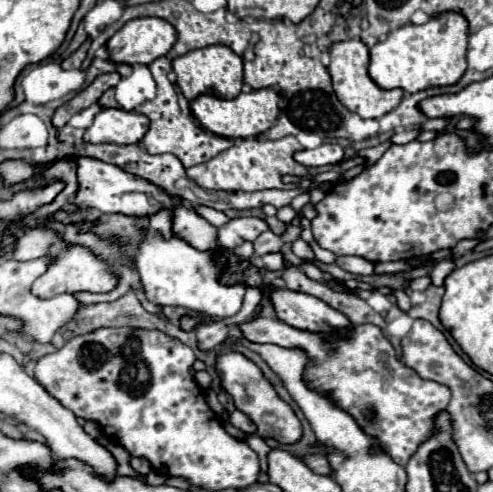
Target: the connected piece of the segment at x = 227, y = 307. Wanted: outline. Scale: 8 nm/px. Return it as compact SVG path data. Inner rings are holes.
M143 235L135 255L135 265L145 287L145 297L155 305L185 307L189 311L205 313L205 317L217 317L217 319L237 315L241 309L245 287L221 285L219 263L213 261L213 255L209 251L197 251L179 237L165 241L159 235L155 237Z

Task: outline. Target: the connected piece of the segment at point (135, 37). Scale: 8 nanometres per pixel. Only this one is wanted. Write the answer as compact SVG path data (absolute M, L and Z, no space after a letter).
M139 17L127 21L109 41L109 59L119 65L151 65L163 57L177 41L177 31L171 23L157 17Z

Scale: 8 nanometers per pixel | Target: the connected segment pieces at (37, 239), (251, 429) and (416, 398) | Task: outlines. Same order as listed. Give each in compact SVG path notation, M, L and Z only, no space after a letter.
M40 223L36 227L23 230L24 233L17 239L16 249L11 257L17 261L31 261L31 259L39 259L39 257L51 257L53 259L53 265L49 265L49 269L33 283L33 295L37 297L53 297L53 295L59 295L59 293L77 293L77 291L91 291L91 293L109 293L113 291L117 285L119 285L119 275L107 265L105 259L99 259L91 249L79 245L79 243L67 243L63 239L60 233L57 233L51 229L45 228L47 225Z
M237 409L229 413L229 423L231 423L233 427L237 427L237 429L249 433L249 435L255 433L255 423L253 423L245 413L241 413L241 411L237 411Z
M257 317L237 325L243 339L251 343L271 343L285 349L301 349L307 355L303 381L311 391L325 395L333 405L347 411L357 425L373 437L371 451L383 451L397 465L409 461L433 431L433 415L449 405L449 387L421 379L411 367L407 367L395 353L395 347L383 335L377 325L353 325L341 329L331 339L329 333L311 333L295 329L279 319Z

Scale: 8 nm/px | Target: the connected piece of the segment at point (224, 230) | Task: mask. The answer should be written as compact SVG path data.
M241 217L231 219L227 225L219 227L219 243L225 249L235 249L243 241L255 241L263 231L267 231L267 223L257 217Z

